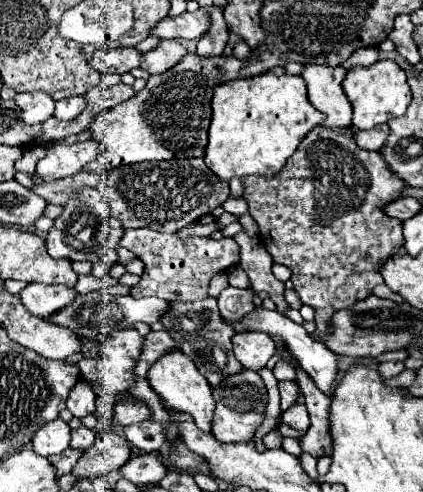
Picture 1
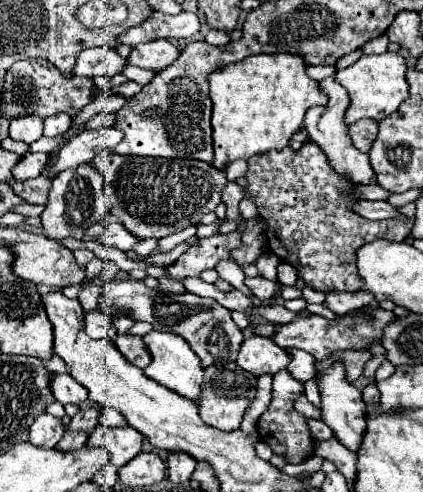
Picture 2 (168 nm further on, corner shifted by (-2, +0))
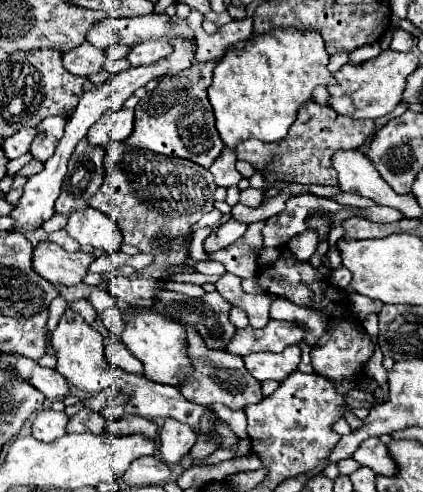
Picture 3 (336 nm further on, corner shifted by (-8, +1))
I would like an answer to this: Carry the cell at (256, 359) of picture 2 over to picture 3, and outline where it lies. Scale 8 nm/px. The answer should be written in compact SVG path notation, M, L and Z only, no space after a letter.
M288 346L288 350L282 350L280 354L272 354L272 352L248 354L244 356L244 364L258 382L264 382L264 380L282 382L298 368L300 354L302 352L298 346Z

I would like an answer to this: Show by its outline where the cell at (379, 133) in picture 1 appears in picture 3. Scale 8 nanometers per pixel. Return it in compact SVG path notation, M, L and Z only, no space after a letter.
M314 100L304 102L296 114L296 122L290 126L288 134L276 142L266 144L260 140L248 140L240 142L236 146L238 160L250 162L256 172L260 172L266 180L266 186L260 190L244 190L240 192L240 202L246 206L258 206L264 198L264 192L270 184L276 182L276 174L280 174L280 182L296 182L296 184L320 184L320 186L338 186L338 174L334 174L334 168L328 168L328 160L332 160L332 154L336 150L354 150L364 144L368 134L374 128L374 120L356 120L356 118L344 118L342 114L336 114L330 106L320 106Z

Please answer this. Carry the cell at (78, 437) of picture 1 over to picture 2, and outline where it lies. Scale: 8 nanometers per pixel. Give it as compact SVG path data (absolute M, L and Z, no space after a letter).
M88 407L88 409L80 409L80 413L72 417L72 421L66 429L68 431L92 433L94 427L98 427L98 425L100 425L100 409L98 407Z

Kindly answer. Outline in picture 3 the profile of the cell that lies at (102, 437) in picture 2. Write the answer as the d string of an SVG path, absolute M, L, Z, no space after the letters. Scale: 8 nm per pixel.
M126 414L118 420L112 420L108 424L108 432L110 434L118 434L118 436L128 436L128 434L144 434L148 438L156 436L156 422L152 422L150 418L140 418L140 416L132 416Z

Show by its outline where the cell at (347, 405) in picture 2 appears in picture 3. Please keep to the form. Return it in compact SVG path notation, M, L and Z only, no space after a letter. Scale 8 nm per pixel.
M376 436L364 440L360 444L360 448L356 448L352 458L360 466L372 468L372 472L376 476L396 476L398 474L398 466L394 462L394 458L390 458L388 448Z

